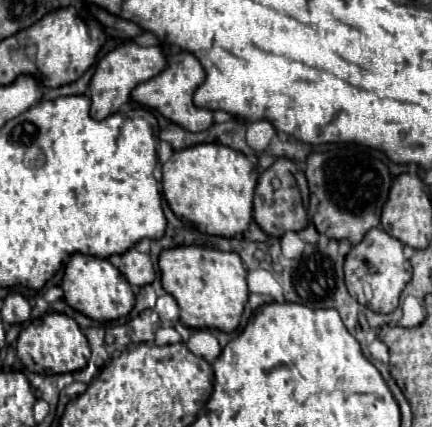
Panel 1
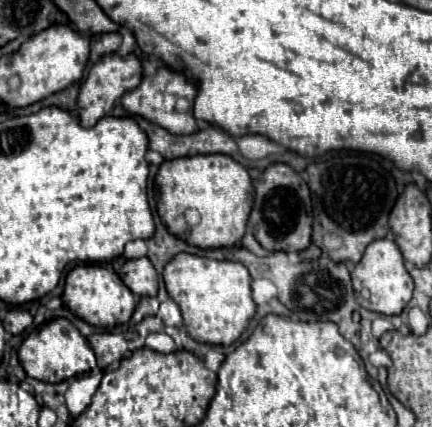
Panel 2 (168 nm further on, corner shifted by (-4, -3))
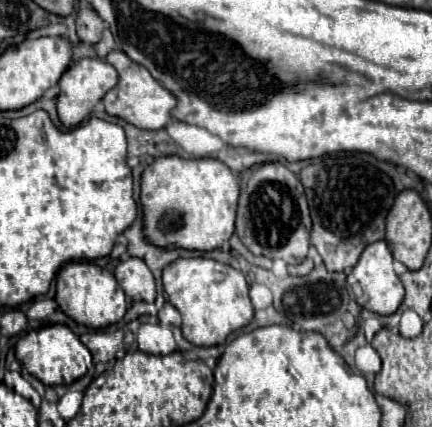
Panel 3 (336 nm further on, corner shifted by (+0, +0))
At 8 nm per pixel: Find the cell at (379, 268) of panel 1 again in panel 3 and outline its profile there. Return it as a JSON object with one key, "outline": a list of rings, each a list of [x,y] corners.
{"outline":[[[386,241],[370,243],[370,247],[366,247],[366,251],[362,251],[356,267],[348,275],[348,291],[360,307],[374,311],[378,315],[392,315],[400,307],[400,303],[404,299],[404,287],[402,287],[398,275],[394,273],[394,259],[392,259],[392,253],[390,253]]]}

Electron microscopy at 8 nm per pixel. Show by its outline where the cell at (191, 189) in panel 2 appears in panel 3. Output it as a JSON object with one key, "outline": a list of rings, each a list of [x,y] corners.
{"outline":[[[156,157],[142,173],[140,201],[144,207],[144,233],[158,247],[218,249],[234,233],[238,195],[238,177],[218,159]]]}

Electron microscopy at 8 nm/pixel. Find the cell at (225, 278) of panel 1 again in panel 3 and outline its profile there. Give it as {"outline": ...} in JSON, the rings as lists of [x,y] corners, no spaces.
{"outline":[[[178,257],[164,267],[162,281],[170,303],[174,303],[182,315],[182,333],[192,345],[222,345],[232,331],[252,321],[254,307],[248,297],[246,277],[226,263],[218,263],[208,257]]]}

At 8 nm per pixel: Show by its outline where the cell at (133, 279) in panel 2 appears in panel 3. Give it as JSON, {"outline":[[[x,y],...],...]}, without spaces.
{"outline":[[[130,257],[126,261],[120,261],[114,275],[118,285],[124,289],[126,297],[134,301],[148,301],[148,303],[154,301],[156,297],[154,275],[150,273],[150,269],[142,259]]]}

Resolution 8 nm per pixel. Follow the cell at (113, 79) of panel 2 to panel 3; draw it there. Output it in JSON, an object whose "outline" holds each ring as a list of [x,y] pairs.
{"outline":[[[82,59],[78,63],[70,65],[70,71],[60,79],[60,93],[56,97],[56,107],[58,107],[58,117],[66,127],[76,127],[80,125],[96,107],[98,101],[104,99],[104,95],[114,89],[118,83],[118,71],[102,61],[102,59]]]}

